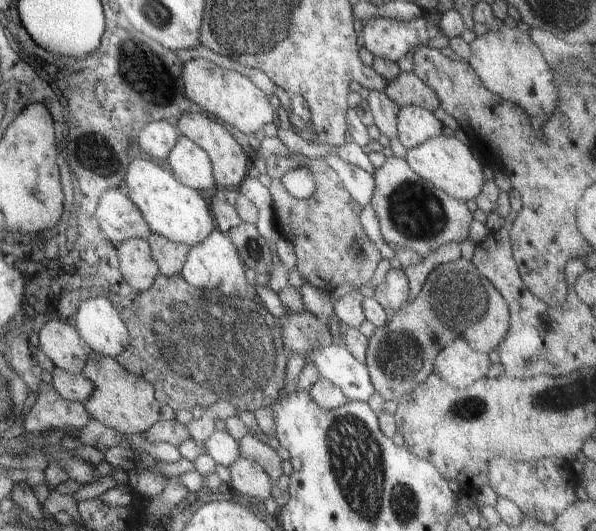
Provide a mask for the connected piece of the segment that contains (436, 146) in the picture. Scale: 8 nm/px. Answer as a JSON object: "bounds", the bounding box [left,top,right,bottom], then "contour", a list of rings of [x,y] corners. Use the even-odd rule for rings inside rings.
{"bounds":[404,134,485,203],"contour":[[[439,134],[412,149],[406,149],[404,161],[419,178],[430,182],[445,194],[462,200],[464,203],[466,200],[473,200],[481,192],[485,182],[481,175],[482,164],[471,155],[470,147],[462,144],[453,136]]]}

